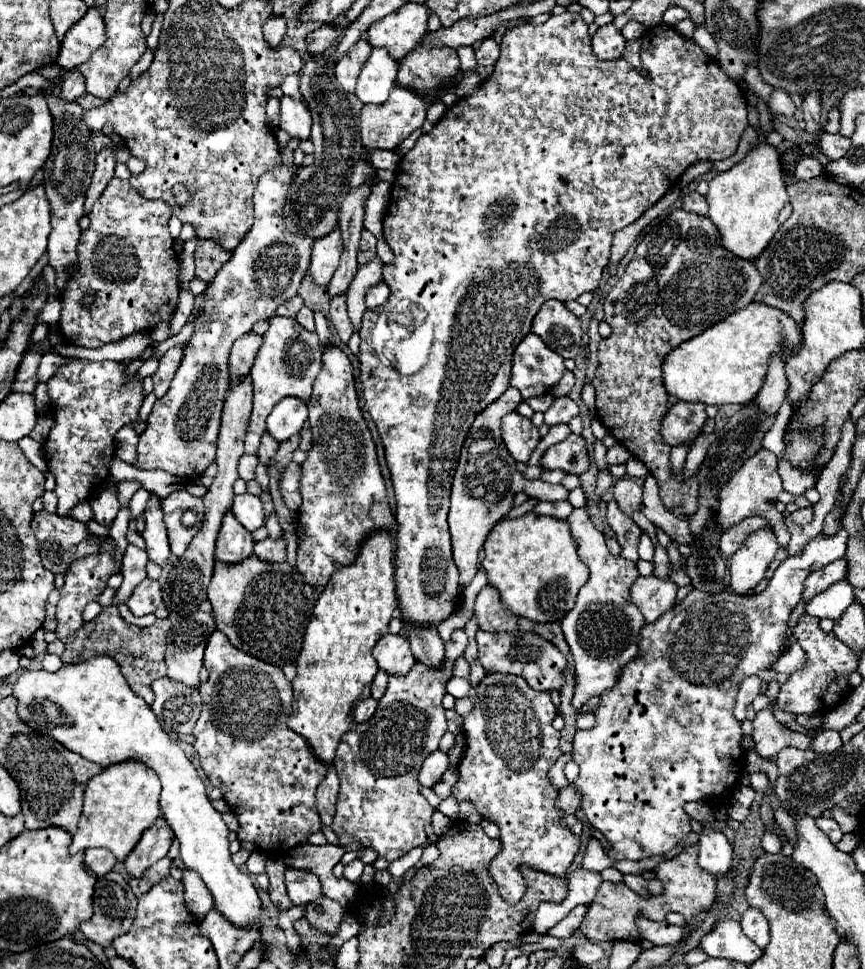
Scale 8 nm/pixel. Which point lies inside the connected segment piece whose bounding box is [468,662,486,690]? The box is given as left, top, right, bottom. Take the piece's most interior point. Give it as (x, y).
(476, 671)

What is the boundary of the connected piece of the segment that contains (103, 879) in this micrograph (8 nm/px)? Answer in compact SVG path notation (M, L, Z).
M108 872L106 876L100 876L96 882L96 890L94 890L94 914L90 920L86 920L80 930L82 934L100 944L100 946L110 946L114 942L114 938L126 934L132 928L134 922L134 914L136 914L136 896L130 890L128 878L122 876L120 872Z

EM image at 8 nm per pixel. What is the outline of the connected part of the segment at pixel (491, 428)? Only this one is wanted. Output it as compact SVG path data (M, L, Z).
M510 386L494 404L486 406L486 410L482 410L478 414L478 418L474 418L474 424L470 426L466 442L460 452L460 460L456 466L454 480L452 480L452 504L450 504L450 512L448 512L448 524L450 524L450 534L452 534L452 552L454 552L454 562L458 566L458 572L460 572L460 586L470 584L470 580L474 578L474 574L480 566L478 562L480 562L482 544L484 544L488 532L492 530L492 526L512 508L512 496L516 492L526 490L526 494L534 494L534 496L538 496L538 500L548 500L548 502L566 500L566 494L570 494L562 484L558 484L554 488L552 488L552 484L548 484L542 494L538 490L540 488L538 482L530 484L516 470L516 462L502 442L500 422L508 412L514 412L520 402L522 402L522 394L518 394L518 388Z

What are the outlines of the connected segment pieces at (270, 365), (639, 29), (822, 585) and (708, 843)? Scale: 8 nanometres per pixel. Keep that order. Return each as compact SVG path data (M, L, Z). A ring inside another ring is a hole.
M282 316L270 318L270 328L264 334L264 344L258 350L254 364L250 368L250 378L254 386L254 408L246 434L246 454L256 454L272 406L276 406L284 396L298 396L304 402L308 402L312 394L312 382L320 372L320 364L322 364L322 346L316 332L308 332L294 318L282 318Z
M630 22L630 24L626 24L624 28L622 28L622 36L630 42L630 40L638 40L642 34L646 32L646 28L642 26L642 24L638 24L638 22Z
M840 558L836 562L830 562L828 566L812 572L806 578L806 584L804 584L804 594L802 594L804 600L810 600L812 596L816 596L818 592L826 590L834 582L846 580L846 574L848 574L848 564L846 564L844 558Z
M708 828L700 834L698 864L716 880L724 878L732 870L732 846L722 832Z

